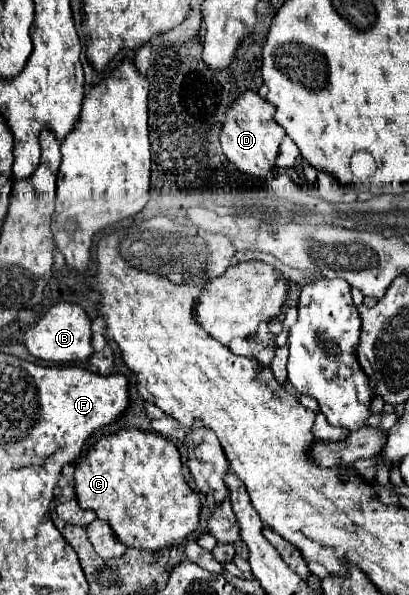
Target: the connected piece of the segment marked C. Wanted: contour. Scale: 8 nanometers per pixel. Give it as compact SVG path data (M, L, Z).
M122 429L100 439L88 451L86 459L76 467L76 497L82 509L94 509L98 519L108 521L116 537L128 547L140 551L158 551L180 545L200 525L200 495L186 483L182 475L182 459L176 445L160 435L144 433L140 429Z

